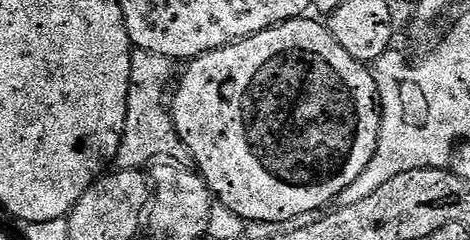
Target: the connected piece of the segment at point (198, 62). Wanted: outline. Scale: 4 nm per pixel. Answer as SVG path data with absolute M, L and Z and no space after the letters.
M312 16L292 18L289 22L271 26L254 36L243 38L241 42L232 42L229 46L191 59L185 65L188 66L185 70L183 67L170 94L172 118L175 120L176 131L180 133L183 149L188 149L196 157L195 165L199 173L204 175L208 189L218 199L219 205L221 202L226 209L233 210L238 217L245 218L248 222L288 222L291 218L300 218L303 214L312 214L315 210L322 209L327 202L335 203L342 188L346 188L346 184L354 184L354 180L362 176L366 164L370 164L376 154L380 135L380 100L372 71L365 63L354 60L354 56L350 56L350 52L346 52L346 48L342 48L342 44L334 40L323 21L315 20L320 21Z

